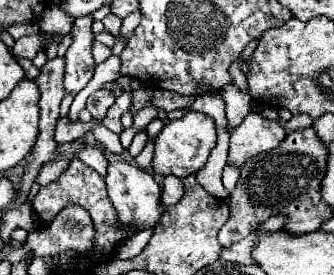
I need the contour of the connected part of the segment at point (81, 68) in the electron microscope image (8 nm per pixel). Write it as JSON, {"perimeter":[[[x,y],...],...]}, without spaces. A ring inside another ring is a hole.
{"perimeter":[[[92,16],[76,18],[72,24],[72,44],[64,56],[64,88],[66,92],[78,94],[92,78],[94,58],[92,58]]]}

